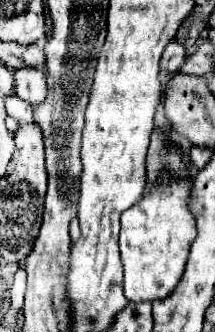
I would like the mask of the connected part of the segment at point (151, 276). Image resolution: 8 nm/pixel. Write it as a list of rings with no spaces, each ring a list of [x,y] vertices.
[[[191,182],[159,186],[147,194],[137,206],[121,214],[121,258],[125,268],[125,298],[129,302],[157,300],[171,294],[180,281],[193,238],[197,238],[193,214],[189,214]]]

